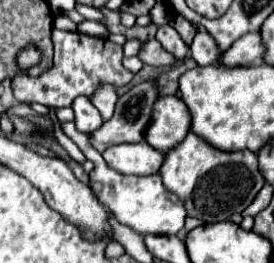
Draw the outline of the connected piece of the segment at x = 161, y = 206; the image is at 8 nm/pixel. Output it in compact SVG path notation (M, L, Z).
M64 123L62 131L80 147L80 151L86 155L86 159L96 165L94 171L90 173L90 187L96 191L102 205L106 205L122 225L128 225L142 235L148 235L148 233L152 233L152 235L176 235L180 229L184 229L184 221L186 221L184 203L174 193L166 191L160 175L136 177L136 175L116 173L114 169L110 169L106 165L102 155L92 147L88 133L78 133L74 123Z

